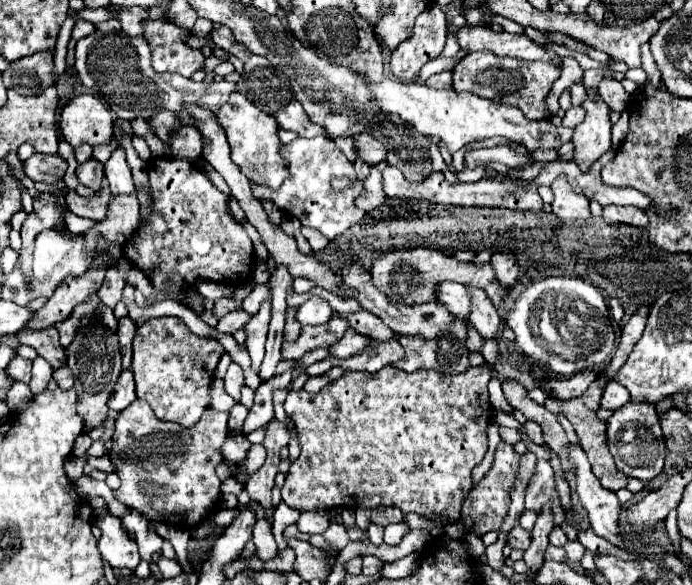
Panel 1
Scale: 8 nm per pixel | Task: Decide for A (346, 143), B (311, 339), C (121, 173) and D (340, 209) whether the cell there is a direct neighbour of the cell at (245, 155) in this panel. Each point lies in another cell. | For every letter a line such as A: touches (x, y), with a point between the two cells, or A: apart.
A: apart
B: apart
C: apart
D: touches (285, 180)

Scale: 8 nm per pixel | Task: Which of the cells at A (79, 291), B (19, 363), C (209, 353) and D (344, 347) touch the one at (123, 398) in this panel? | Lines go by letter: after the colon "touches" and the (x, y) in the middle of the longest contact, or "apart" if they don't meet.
A: apart
B: apart
C: touches (134, 383)
D: apart

